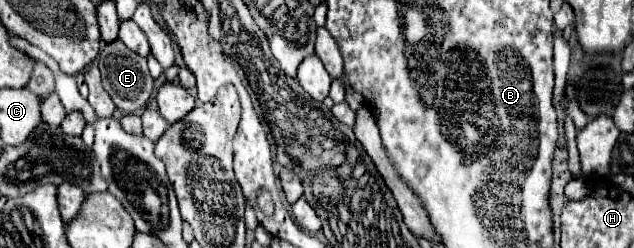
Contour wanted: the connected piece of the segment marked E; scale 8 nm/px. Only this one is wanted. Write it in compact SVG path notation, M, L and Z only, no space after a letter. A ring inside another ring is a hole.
M115 40L111 44L105 44L103 52L99 52L97 64L101 70L103 86L119 110L123 110L125 114L133 114L133 112L137 112L137 108L147 104L147 100L153 92L153 78L147 68L147 58L137 56L121 40Z

